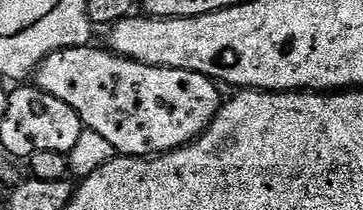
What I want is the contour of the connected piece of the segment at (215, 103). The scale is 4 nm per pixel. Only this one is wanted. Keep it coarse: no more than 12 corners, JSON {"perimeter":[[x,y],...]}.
{"perimeter":[[105,47],[44,58],[36,86],[117,155],[191,144],[219,85]]}

